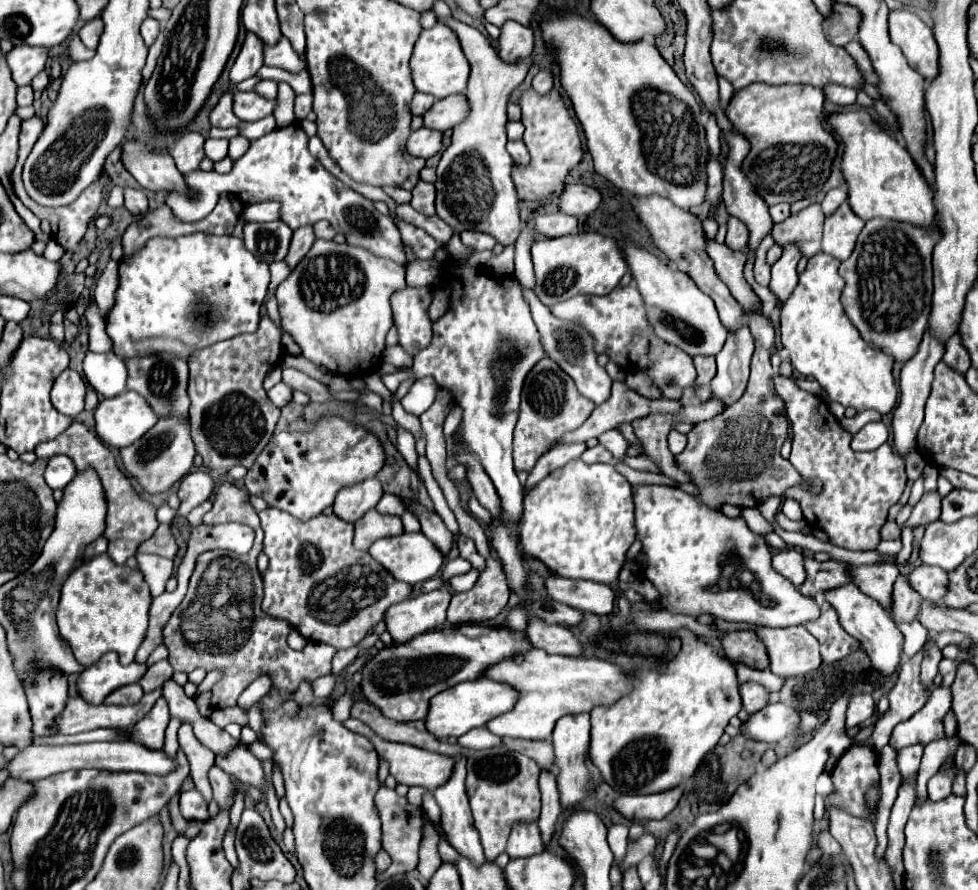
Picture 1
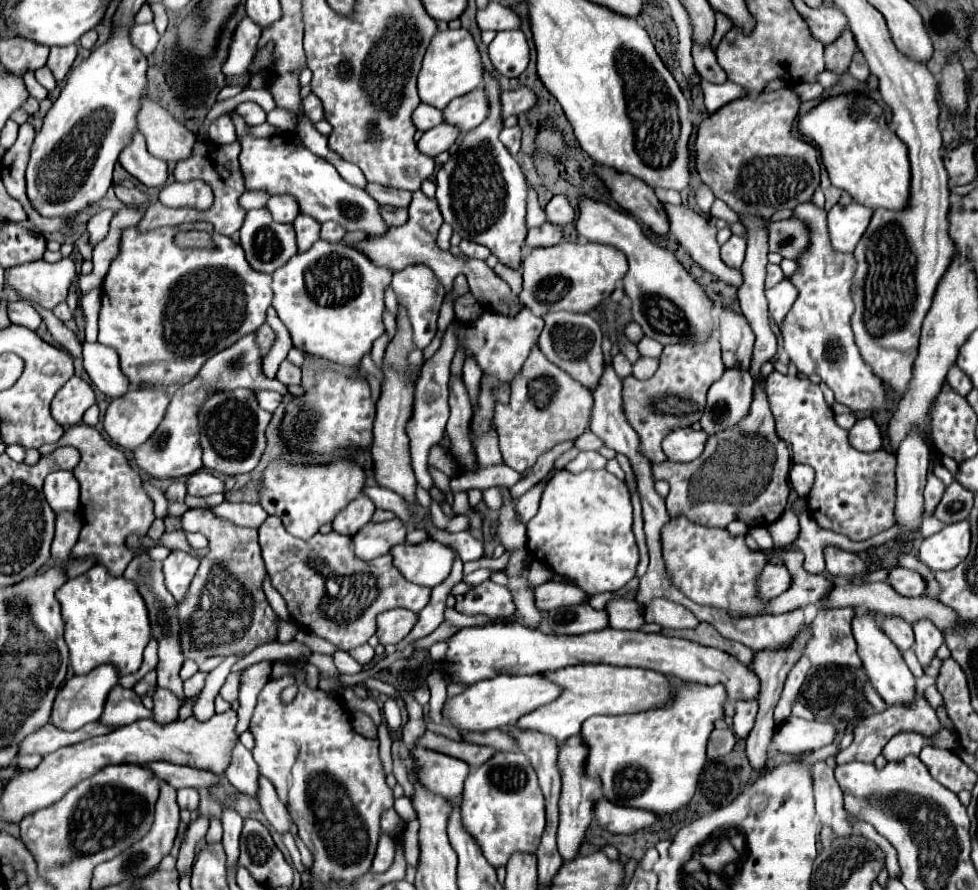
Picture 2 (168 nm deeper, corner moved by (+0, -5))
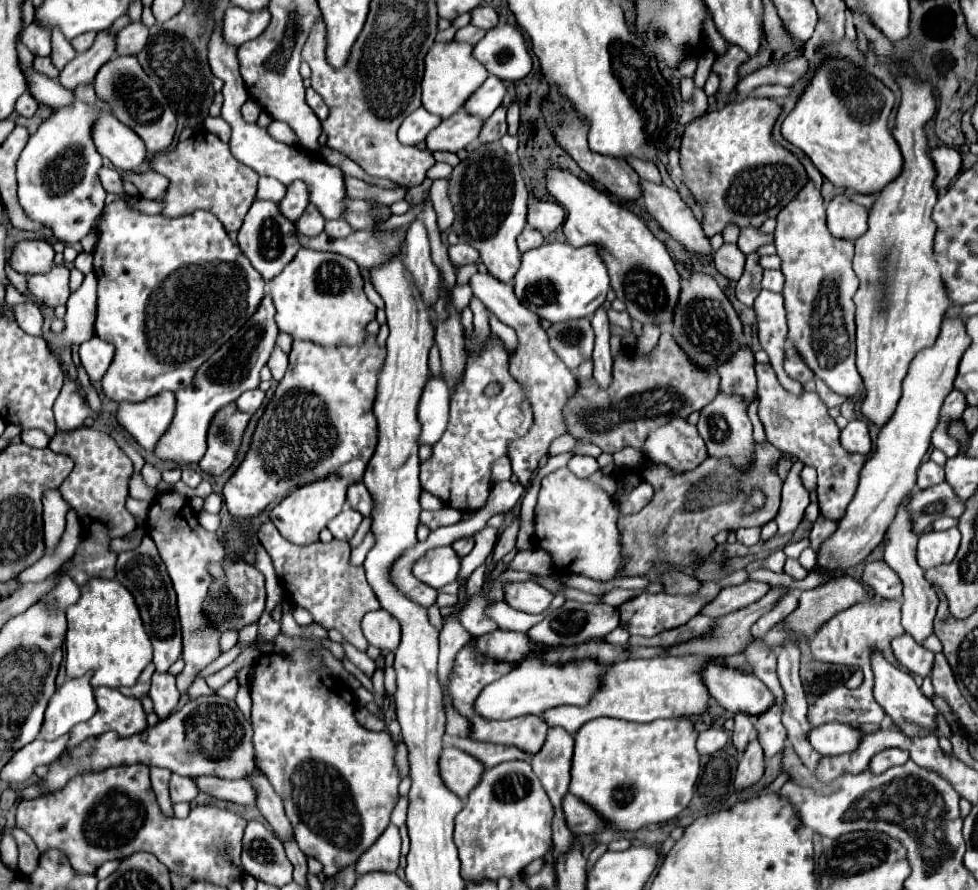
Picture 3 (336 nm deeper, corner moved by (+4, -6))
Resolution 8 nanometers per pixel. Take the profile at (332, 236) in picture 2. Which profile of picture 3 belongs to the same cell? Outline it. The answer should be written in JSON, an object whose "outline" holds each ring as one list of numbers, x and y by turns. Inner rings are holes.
{"outline":[[343,219,327,221,327,223,325,223,325,233,327,233,329,237,333,237,333,239,337,239,337,237,347,237,351,231,353,231,353,229,351,229,349,223,345,223]]}

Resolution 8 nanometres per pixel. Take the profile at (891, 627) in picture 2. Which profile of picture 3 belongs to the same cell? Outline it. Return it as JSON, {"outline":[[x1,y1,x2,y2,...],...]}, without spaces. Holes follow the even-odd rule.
{"outline":[[903,633,897,639,891,641,891,649,895,659,911,673,917,673,921,677,927,677,933,667,933,653,927,651,925,647,917,645,911,635]]}

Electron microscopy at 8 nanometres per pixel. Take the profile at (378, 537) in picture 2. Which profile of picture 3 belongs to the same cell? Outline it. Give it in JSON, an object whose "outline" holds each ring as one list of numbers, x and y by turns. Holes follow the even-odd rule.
{"outline":[[369,531,369,533,365,535,363,543,351,551,351,563,353,563,353,565,363,565,367,553,373,549,373,543,375,543,375,535]]}

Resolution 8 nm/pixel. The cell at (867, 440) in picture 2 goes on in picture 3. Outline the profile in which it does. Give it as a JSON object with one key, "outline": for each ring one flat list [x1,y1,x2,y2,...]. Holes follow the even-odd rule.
{"outline":[[855,419,847,423,847,427,841,431,841,445,849,453,867,455,871,451,871,437,869,437,867,423,863,419]]}

